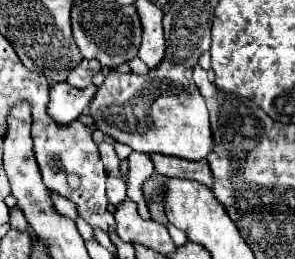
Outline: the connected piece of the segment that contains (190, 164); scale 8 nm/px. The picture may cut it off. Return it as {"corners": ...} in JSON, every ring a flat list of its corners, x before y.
{"corners":[[152,155,152,163,156,167,156,173,166,177,178,177,178,179,194,179,198,183,204,183,212,187,212,171,208,167,208,161,188,161,188,159,176,159,166,155]]}

